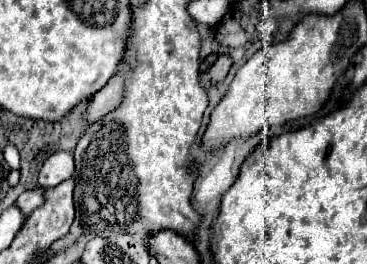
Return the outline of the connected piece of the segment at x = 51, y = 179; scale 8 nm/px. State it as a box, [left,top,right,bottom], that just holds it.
[39,152,73,188]

